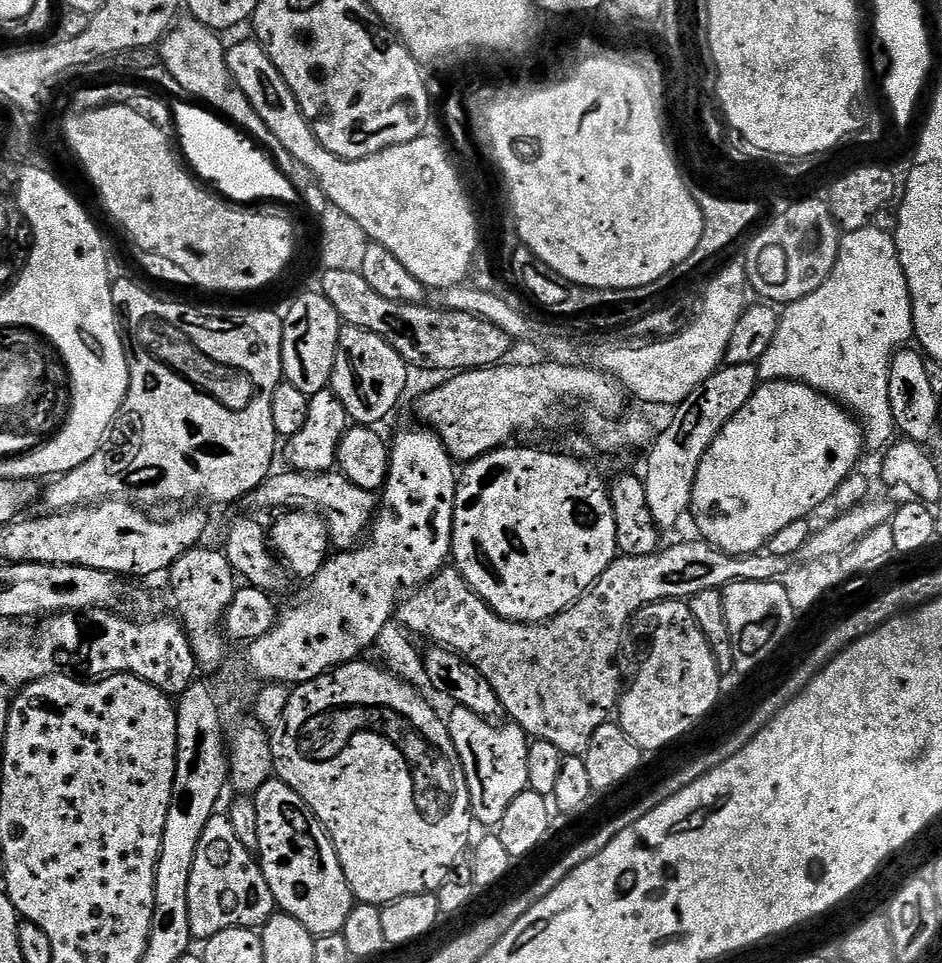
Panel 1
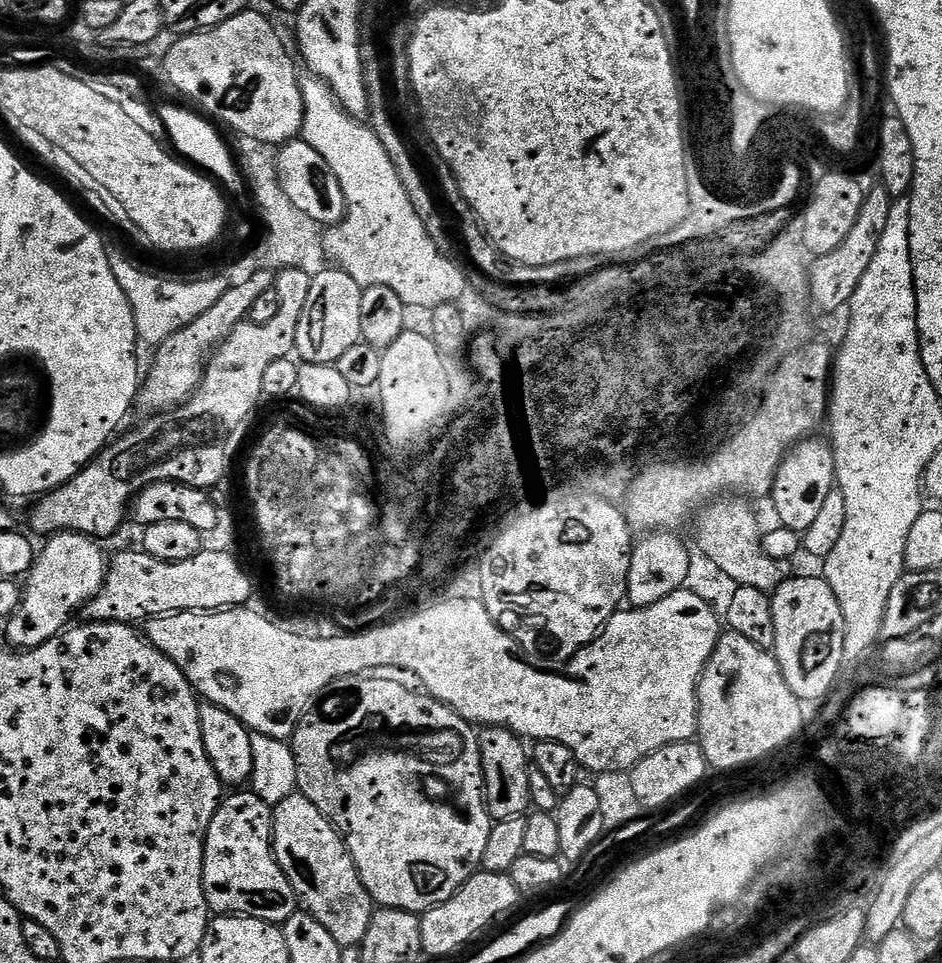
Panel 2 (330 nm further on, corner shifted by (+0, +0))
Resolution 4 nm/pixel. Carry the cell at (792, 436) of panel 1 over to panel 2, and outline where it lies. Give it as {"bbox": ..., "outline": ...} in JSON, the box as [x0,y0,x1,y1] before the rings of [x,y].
{"bbox":[770,438,836,534],"outline":[[[817,438],[801,440],[785,456],[776,472],[776,481],[772,487],[770,503],[776,507],[776,516],[781,525],[795,532],[804,534],[813,525],[814,518],[821,513],[826,496],[836,484],[836,461],[831,447]]]}

